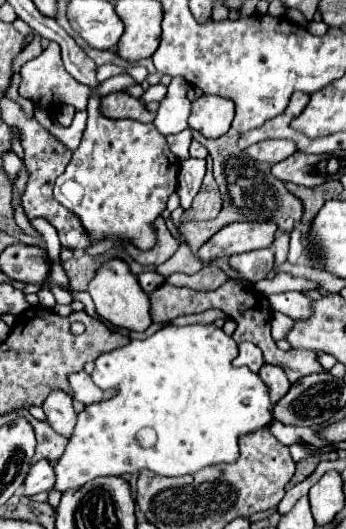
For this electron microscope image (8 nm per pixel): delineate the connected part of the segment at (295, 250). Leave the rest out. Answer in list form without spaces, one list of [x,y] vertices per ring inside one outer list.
[[[296,226],[290,232],[290,242],[289,242],[289,252],[288,252],[288,261],[292,264],[298,262],[301,257],[304,247],[302,245],[303,233]]]

